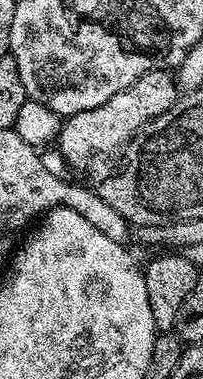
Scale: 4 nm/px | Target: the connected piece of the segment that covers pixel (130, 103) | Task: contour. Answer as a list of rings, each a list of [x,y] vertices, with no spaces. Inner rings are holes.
[[[154,70],[145,76],[141,76],[128,88],[117,92],[117,96],[109,96],[109,100],[105,100],[105,104],[97,104],[97,108],[93,108],[89,112],[77,112],[70,115],[60,125],[59,136],[57,139],[57,147],[59,146],[59,154],[72,166],[73,169],[79,170],[82,166],[87,166],[91,162],[94,154],[107,154],[110,150],[126,147],[127,143],[142,131],[145,124],[149,124],[157,116],[161,116],[171,107],[180,97],[181,90],[175,87],[177,78],[171,70]]]

